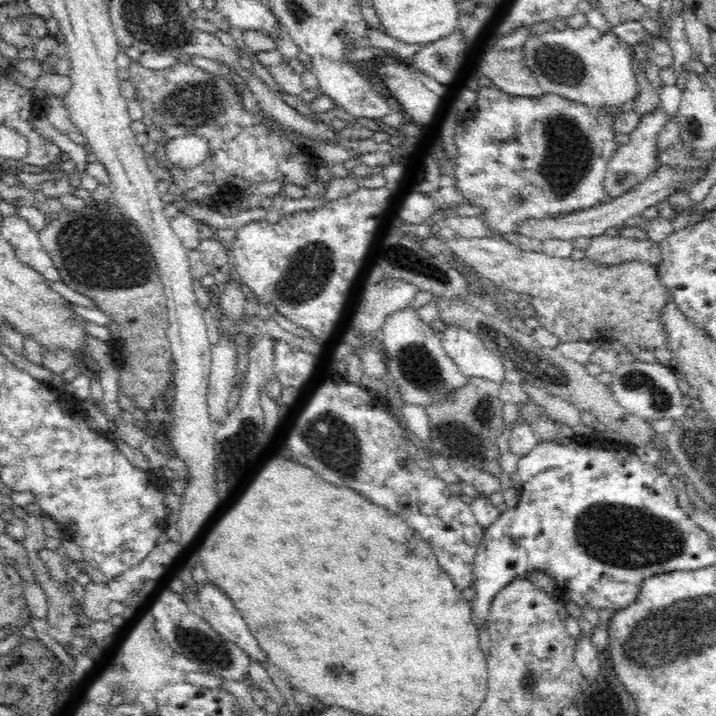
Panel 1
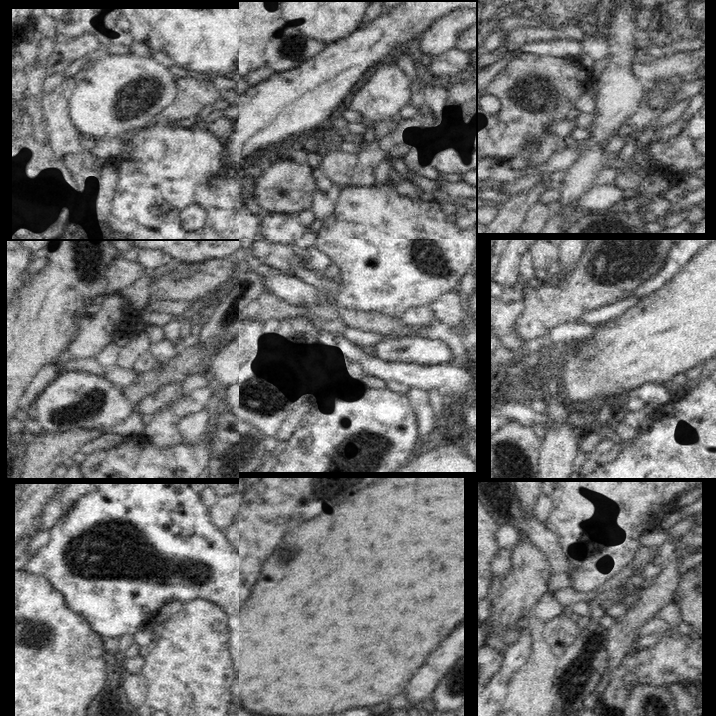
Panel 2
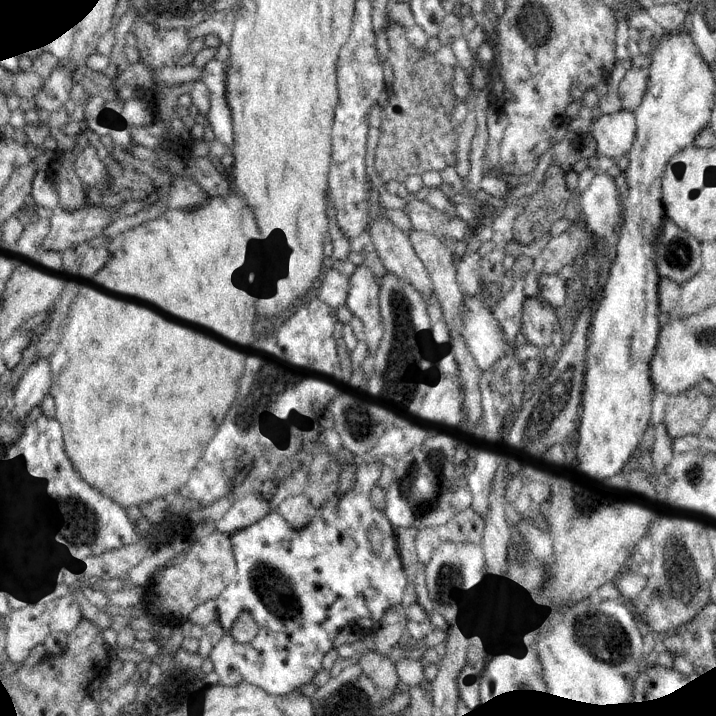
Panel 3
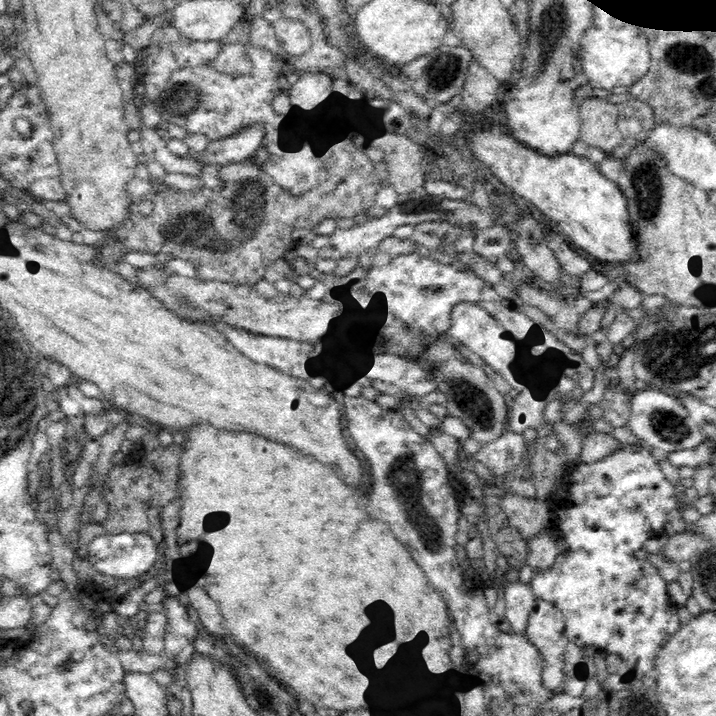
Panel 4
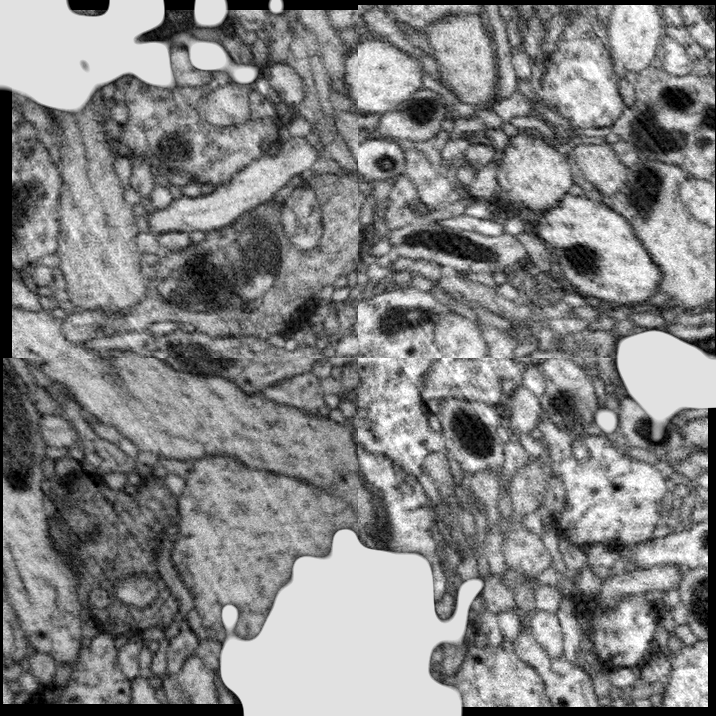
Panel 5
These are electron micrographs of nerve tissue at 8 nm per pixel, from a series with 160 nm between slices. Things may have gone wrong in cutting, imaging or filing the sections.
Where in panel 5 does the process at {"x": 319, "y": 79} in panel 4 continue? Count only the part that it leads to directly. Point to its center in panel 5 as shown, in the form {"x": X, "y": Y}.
{"x": 262, "y": 180}

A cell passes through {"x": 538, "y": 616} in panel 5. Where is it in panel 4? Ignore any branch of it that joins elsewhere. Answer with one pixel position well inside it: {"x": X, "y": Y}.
{"x": 547, "y": 630}

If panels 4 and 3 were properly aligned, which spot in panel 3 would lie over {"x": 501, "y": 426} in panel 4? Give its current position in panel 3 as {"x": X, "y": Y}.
{"x": 381, "y": 427}

